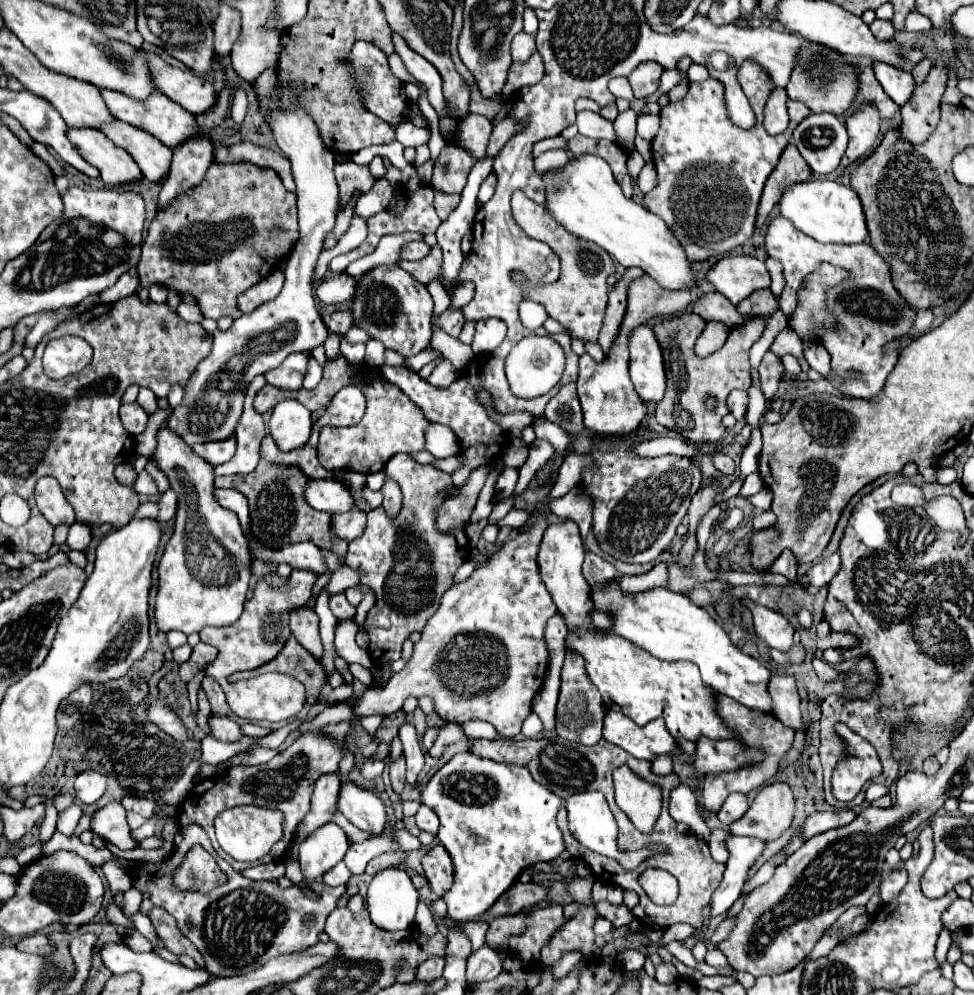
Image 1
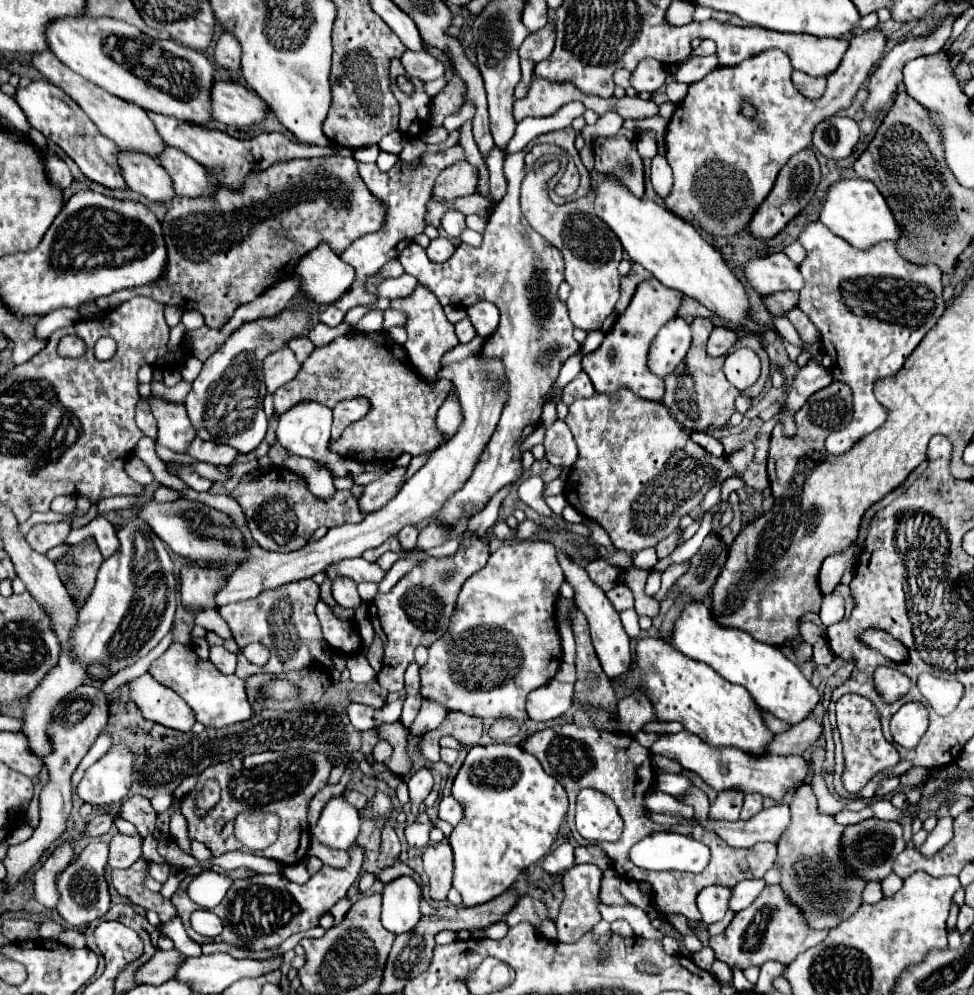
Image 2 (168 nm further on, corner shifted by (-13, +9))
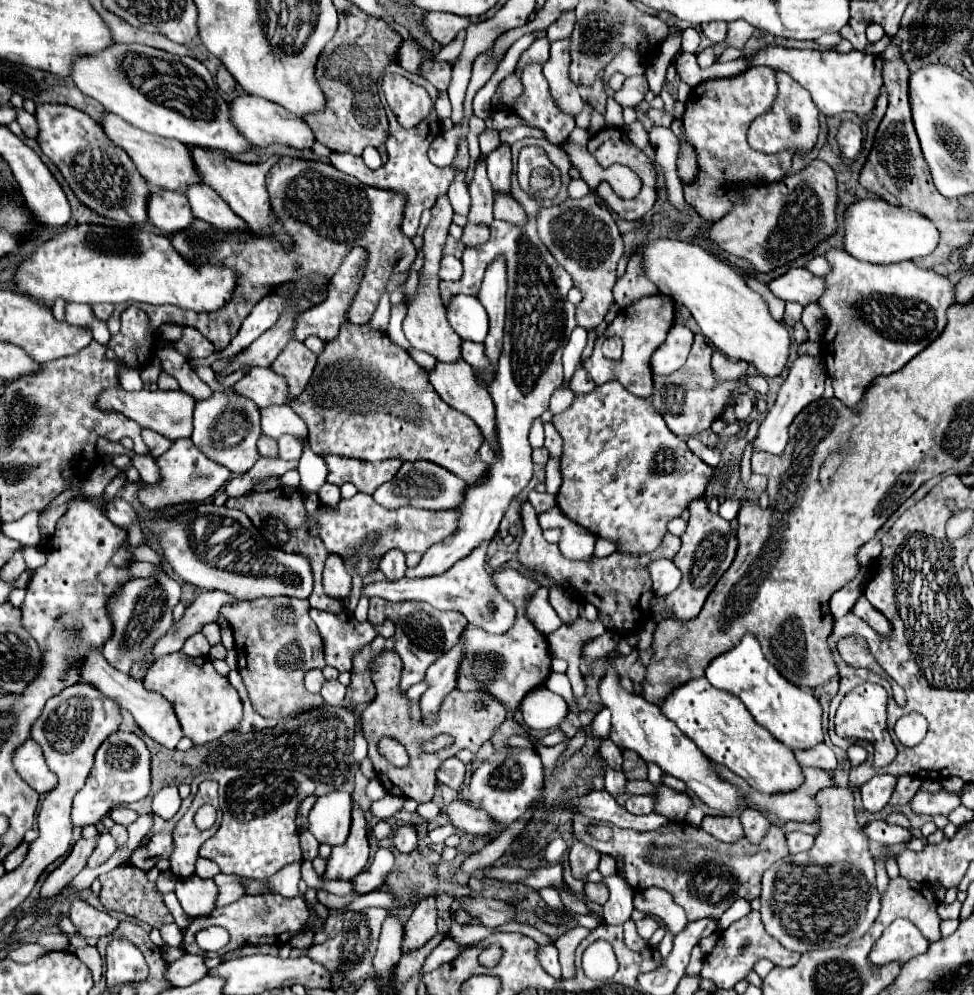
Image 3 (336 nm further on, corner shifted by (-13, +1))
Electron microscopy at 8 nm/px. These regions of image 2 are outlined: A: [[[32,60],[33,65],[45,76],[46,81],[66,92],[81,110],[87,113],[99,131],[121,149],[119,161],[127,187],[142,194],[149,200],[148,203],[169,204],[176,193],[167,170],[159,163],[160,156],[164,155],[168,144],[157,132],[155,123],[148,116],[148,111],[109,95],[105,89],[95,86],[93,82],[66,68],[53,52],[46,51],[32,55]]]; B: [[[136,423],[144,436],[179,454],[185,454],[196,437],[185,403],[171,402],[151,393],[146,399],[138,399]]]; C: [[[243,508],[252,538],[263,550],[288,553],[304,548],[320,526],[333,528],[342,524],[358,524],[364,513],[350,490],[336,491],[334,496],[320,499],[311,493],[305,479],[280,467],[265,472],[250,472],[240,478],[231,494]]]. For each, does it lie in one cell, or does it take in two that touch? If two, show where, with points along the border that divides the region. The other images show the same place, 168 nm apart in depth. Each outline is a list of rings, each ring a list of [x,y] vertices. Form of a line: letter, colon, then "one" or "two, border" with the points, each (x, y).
A: two, border (122, 151), (124, 149), (145, 154), (158, 161)
B: two, border (147, 398), (150, 412), (157, 424), (156, 439)
C: one

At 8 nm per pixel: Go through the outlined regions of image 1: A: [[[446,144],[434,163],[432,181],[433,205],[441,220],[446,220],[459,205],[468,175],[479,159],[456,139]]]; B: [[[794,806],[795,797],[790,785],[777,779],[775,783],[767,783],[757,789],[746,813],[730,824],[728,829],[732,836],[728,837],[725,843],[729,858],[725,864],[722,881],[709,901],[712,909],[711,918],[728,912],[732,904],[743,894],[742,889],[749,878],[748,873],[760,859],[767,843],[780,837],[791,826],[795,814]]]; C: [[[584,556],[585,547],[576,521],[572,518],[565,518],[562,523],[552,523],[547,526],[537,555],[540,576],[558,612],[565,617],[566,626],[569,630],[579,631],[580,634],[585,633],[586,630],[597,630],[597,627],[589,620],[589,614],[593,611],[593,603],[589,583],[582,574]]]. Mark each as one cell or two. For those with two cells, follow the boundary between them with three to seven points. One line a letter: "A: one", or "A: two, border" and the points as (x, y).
A: two, border (433, 188), (447, 192), (460, 194)
B: two, border (732, 835), (755, 836), (767, 842)
C: one

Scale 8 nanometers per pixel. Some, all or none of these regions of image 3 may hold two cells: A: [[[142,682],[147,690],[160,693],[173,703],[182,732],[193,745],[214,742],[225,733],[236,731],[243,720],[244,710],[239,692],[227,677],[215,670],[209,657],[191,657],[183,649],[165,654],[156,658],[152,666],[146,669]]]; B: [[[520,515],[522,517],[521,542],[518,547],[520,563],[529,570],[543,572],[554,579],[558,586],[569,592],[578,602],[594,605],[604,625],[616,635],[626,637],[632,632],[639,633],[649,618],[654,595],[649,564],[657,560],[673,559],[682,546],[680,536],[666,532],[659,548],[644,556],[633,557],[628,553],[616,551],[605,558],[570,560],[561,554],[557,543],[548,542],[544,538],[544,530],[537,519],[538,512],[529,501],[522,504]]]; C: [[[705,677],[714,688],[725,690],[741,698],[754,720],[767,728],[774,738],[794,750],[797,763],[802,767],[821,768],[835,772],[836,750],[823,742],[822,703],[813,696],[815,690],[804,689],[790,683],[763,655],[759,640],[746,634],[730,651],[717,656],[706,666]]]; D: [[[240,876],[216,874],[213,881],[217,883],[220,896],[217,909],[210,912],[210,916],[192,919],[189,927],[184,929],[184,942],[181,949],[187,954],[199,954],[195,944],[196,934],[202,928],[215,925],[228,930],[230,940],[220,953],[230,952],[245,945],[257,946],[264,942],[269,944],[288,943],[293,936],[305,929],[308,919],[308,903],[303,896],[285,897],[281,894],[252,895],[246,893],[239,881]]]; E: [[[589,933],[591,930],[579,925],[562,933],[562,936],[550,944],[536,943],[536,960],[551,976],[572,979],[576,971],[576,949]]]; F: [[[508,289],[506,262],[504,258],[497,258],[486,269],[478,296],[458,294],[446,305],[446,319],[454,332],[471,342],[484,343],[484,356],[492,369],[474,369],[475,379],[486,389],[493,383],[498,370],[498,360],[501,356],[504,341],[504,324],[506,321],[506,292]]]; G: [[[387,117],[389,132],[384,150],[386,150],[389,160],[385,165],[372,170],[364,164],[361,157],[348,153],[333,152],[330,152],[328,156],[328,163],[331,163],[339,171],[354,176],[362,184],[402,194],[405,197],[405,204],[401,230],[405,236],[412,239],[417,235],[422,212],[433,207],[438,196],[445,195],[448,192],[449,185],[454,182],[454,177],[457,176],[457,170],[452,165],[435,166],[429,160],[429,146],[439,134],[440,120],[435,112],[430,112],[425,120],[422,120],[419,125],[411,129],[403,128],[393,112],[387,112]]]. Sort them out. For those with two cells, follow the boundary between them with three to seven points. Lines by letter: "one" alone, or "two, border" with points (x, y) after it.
A: one
B: one
C: two, border (822, 742), (820, 741), (811, 747), (794, 751)
D: two, border (246, 893), (232, 901), (218, 907)
E: two, border (554, 942), (554, 946), (558, 951), (558, 961), (562, 976)
F: two, border (476, 297), (488, 316), (488, 329), (484, 342)
G: one

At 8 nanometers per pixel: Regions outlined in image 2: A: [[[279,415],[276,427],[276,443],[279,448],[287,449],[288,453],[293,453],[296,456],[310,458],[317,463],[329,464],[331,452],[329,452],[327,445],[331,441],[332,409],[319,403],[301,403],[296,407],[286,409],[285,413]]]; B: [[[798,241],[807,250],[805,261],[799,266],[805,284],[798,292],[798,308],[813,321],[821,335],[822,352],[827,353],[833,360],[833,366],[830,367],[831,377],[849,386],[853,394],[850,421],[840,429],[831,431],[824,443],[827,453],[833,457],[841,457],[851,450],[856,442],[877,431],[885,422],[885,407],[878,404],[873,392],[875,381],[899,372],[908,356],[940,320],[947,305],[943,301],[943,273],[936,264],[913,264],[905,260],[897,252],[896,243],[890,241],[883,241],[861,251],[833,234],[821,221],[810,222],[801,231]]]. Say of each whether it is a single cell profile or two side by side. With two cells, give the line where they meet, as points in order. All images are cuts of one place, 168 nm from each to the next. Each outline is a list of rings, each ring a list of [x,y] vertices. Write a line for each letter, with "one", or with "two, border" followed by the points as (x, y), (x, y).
A: one
B: one

